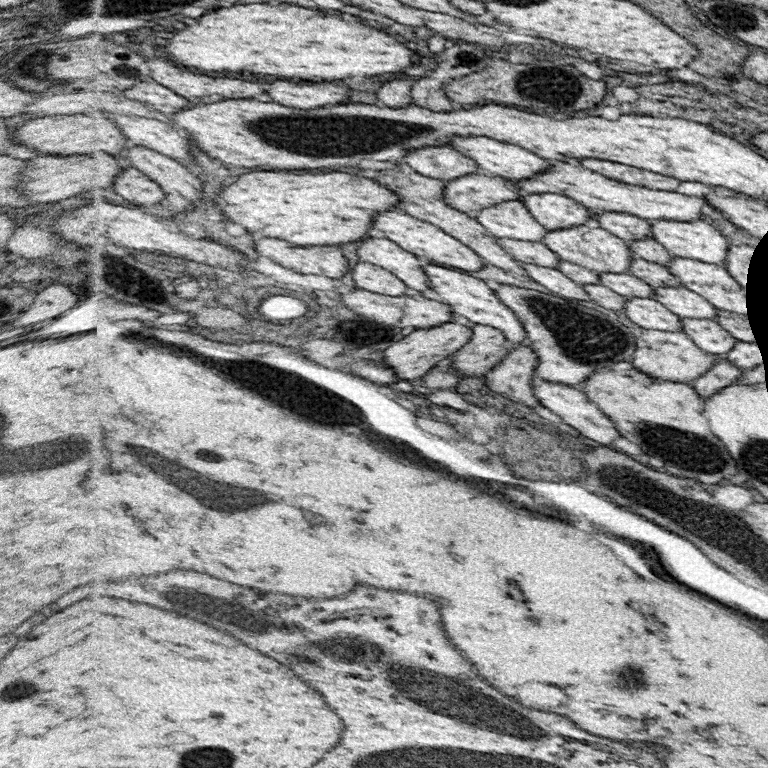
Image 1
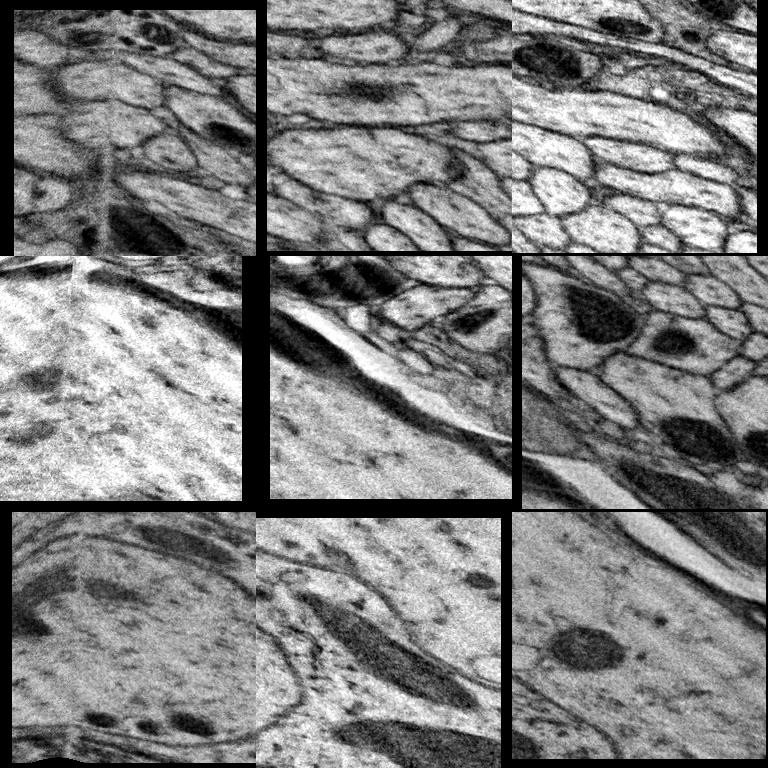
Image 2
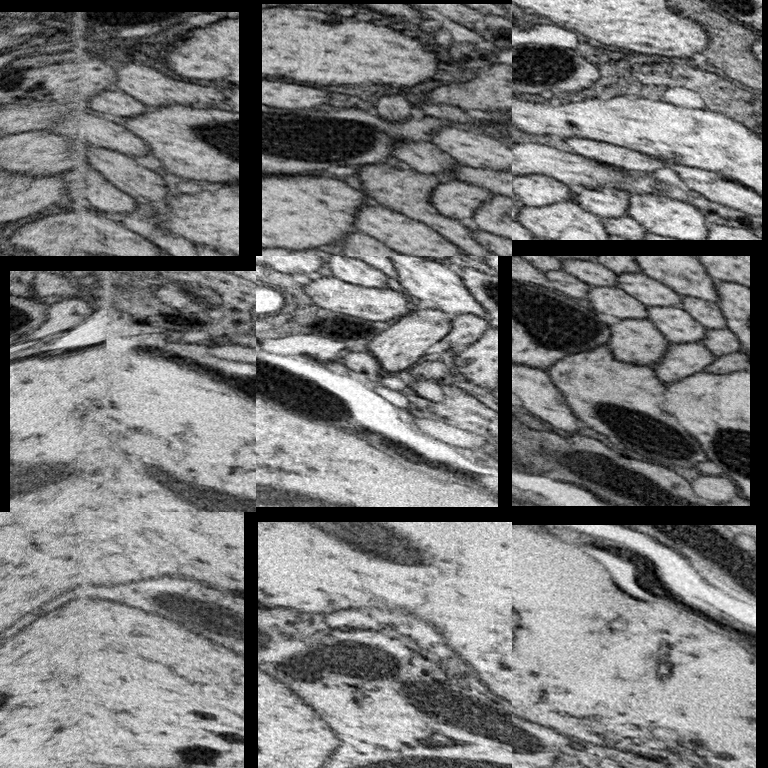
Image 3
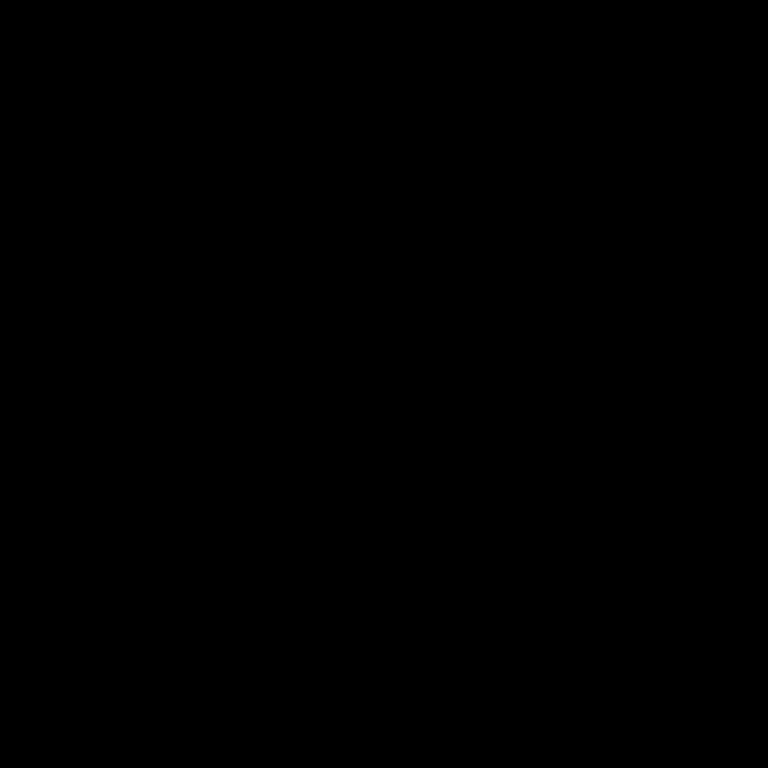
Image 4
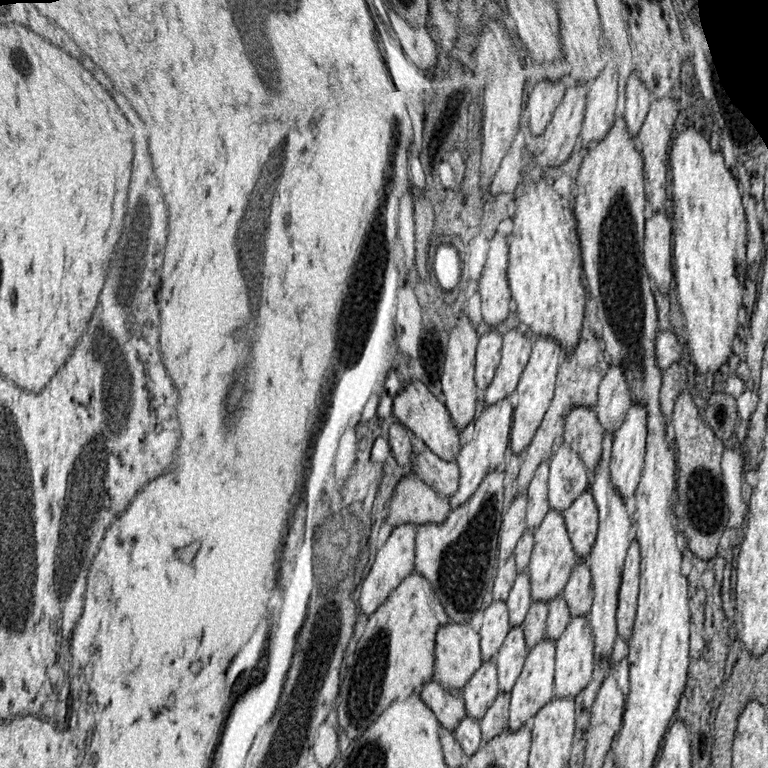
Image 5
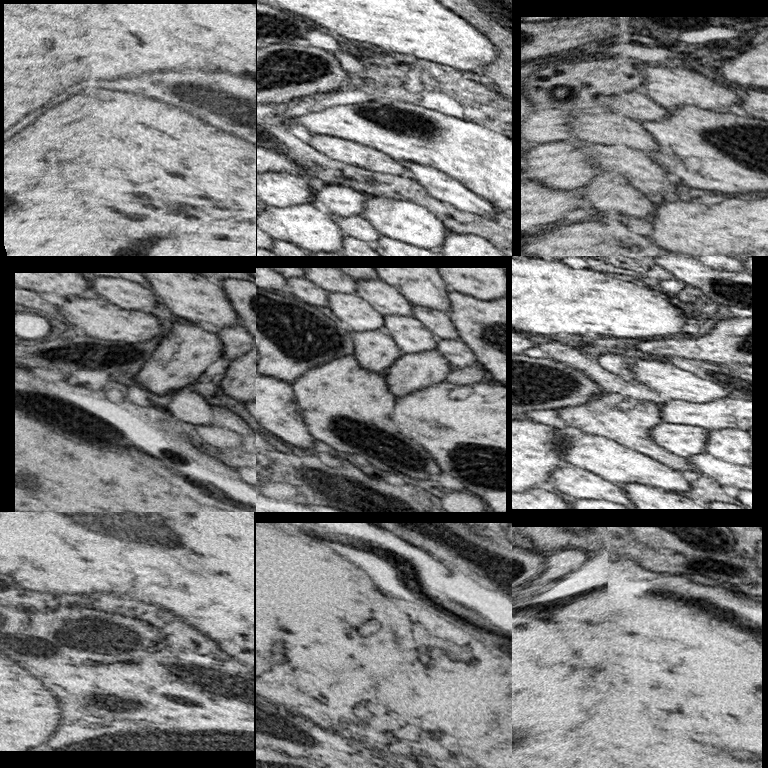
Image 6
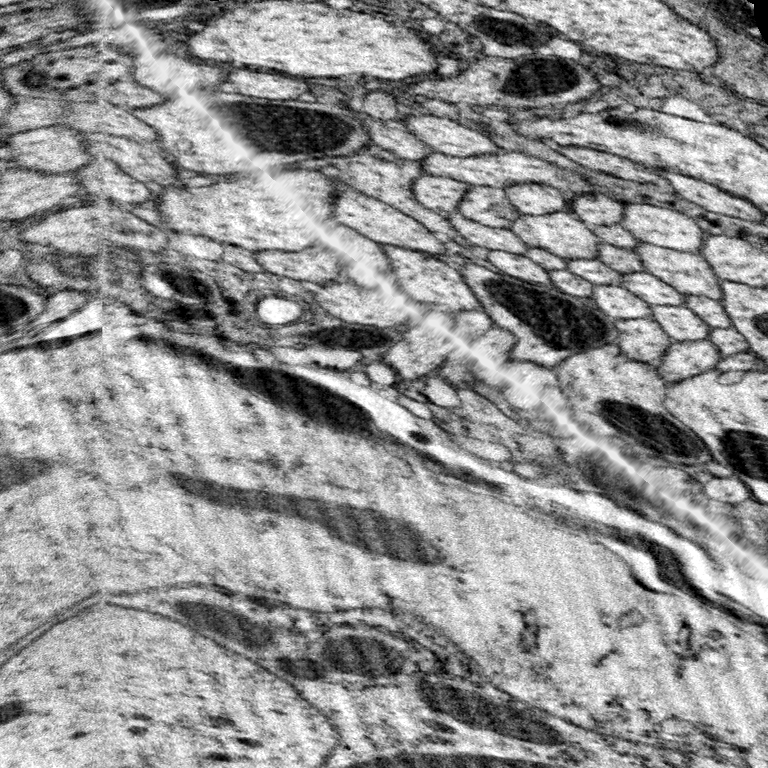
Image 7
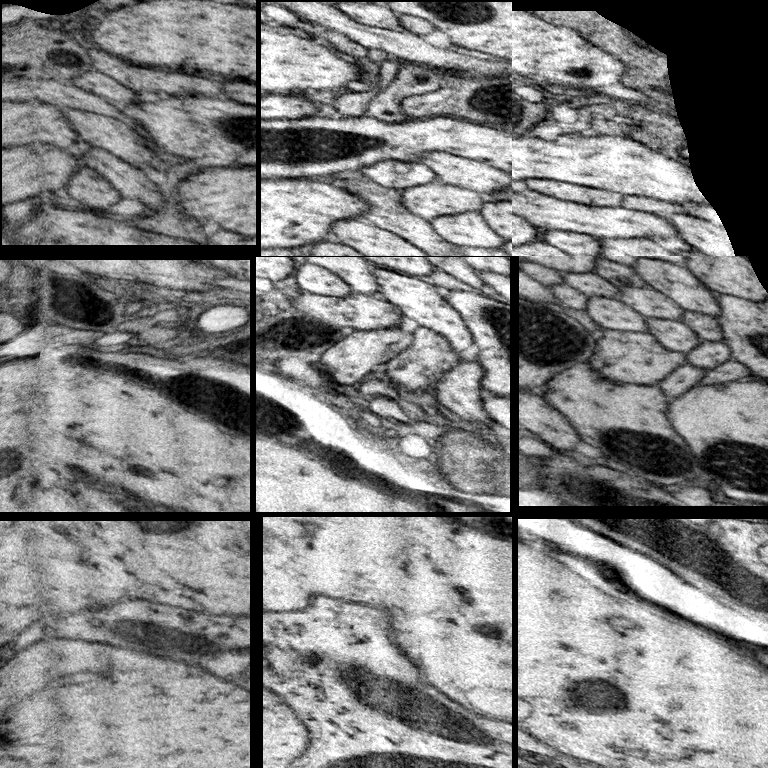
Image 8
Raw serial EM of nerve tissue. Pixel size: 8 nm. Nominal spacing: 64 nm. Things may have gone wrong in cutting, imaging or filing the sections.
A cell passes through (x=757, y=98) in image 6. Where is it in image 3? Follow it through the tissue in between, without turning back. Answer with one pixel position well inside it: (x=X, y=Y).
(x=283, y=95)

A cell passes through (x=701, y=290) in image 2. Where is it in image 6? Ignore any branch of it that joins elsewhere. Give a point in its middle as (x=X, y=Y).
(x=390, y=301)

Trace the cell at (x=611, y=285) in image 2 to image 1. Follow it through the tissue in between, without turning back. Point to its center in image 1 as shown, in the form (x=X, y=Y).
(x=559, y=284)

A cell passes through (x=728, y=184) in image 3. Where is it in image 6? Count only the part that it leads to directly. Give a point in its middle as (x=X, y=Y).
(x=440, y=187)

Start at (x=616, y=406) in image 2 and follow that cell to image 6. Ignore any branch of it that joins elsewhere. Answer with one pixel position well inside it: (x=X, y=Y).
(x=275, y=404)

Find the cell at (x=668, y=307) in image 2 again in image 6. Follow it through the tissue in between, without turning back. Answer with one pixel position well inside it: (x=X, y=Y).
(x=357, y=315)

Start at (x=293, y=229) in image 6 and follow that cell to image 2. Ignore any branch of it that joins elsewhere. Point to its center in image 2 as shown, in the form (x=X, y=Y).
(x=606, y=231)

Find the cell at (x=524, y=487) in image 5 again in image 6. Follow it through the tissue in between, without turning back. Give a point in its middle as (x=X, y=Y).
(x=631, y=426)

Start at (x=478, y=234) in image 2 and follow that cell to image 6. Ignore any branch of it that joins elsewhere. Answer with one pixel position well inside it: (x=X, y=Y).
(x=617, y=463)

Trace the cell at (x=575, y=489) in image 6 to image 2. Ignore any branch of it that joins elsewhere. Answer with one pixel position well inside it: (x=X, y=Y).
(x=433, y=240)

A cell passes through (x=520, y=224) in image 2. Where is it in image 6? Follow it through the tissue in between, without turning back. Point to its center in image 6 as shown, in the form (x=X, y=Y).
(x=745, y=478)

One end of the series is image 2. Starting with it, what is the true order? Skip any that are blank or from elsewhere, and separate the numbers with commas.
2, 8, 1, 5, 3, 7, 6

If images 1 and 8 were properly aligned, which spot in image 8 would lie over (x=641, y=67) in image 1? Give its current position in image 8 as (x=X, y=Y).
(x=580, y=87)

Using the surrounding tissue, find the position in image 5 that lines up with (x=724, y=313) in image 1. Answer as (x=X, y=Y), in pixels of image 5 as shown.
(x=504, y=710)

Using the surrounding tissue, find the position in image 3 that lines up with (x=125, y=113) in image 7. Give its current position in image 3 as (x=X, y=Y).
(x=102, y=120)

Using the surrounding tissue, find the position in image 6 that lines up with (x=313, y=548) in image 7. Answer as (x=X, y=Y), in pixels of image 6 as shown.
(x=49, y=530)

